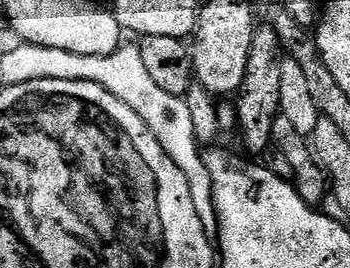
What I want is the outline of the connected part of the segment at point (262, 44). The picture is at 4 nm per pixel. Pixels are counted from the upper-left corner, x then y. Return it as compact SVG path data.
M269 26L254 29L252 50L248 50L248 70L244 70L244 82L236 96L238 124L242 128L242 144L250 152L262 152L271 147L272 122L281 113L280 66L284 53L280 38Z

